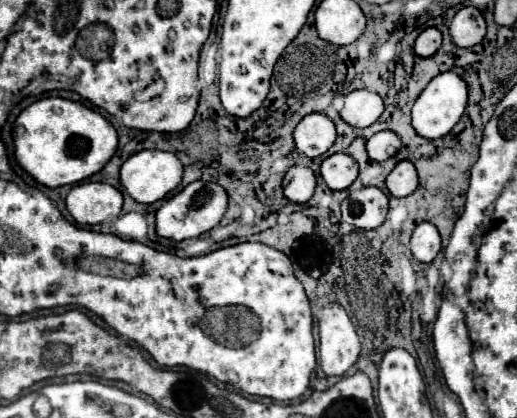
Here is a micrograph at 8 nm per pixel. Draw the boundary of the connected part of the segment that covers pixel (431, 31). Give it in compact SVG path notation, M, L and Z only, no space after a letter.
M426 28L414 42L414 54L428 58L434 56L442 44L442 34L436 28Z

